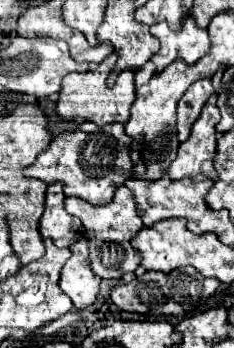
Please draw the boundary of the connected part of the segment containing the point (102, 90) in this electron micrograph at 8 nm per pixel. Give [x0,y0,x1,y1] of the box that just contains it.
[57,52,135,126]

